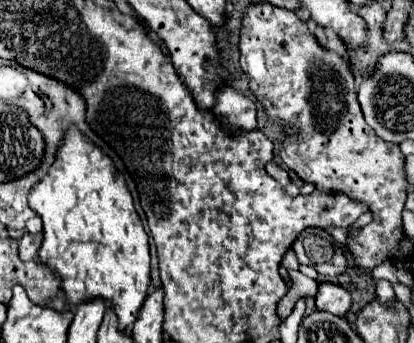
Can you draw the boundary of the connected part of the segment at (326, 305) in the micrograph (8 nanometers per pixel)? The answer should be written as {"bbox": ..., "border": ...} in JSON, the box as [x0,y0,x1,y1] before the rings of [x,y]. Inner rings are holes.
{"bbox":[317,284,351,316],"border":[[[319,284],[317,308],[323,312],[331,312],[335,316],[345,316],[351,308],[351,294],[343,286]]]}

